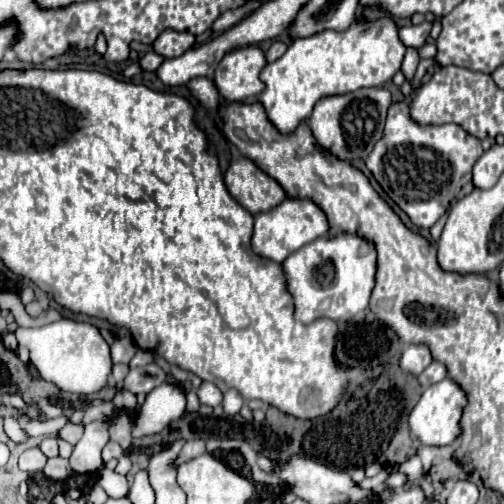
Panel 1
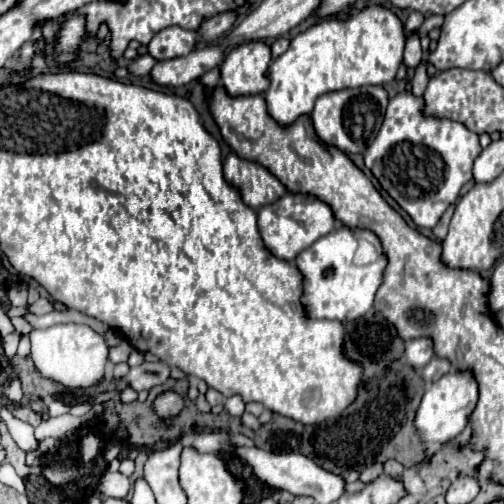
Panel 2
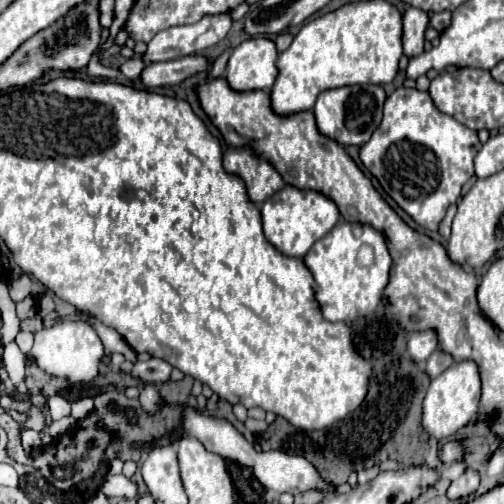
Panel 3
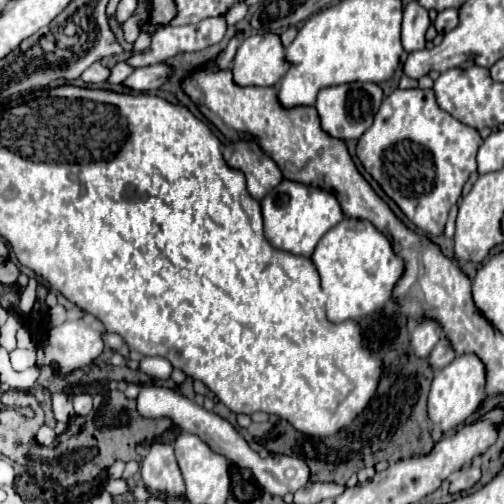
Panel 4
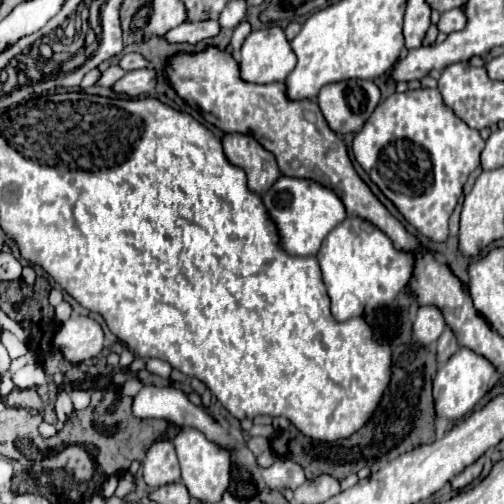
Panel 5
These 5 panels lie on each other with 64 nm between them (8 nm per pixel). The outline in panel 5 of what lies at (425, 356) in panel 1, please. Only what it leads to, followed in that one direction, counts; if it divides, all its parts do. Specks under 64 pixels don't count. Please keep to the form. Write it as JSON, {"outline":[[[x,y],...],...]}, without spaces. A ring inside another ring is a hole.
{"outline":[[[436,306],[418,308],[416,320],[414,320],[414,336],[420,344],[432,346],[440,338],[444,326],[446,326],[446,320],[444,320],[440,308],[436,308]]]}

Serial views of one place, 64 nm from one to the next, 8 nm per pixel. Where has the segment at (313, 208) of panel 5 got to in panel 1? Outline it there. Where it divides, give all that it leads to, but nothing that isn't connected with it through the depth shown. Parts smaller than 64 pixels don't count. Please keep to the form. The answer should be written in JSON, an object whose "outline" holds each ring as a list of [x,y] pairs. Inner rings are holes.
{"outline":[[[286,198],[276,208],[270,208],[266,212],[260,212],[254,216],[254,236],[252,236],[252,248],[258,256],[270,258],[274,262],[284,262],[290,254],[300,250],[302,246],[310,244],[312,240],[328,234],[328,218],[324,210],[314,204],[312,200],[292,200]]]}

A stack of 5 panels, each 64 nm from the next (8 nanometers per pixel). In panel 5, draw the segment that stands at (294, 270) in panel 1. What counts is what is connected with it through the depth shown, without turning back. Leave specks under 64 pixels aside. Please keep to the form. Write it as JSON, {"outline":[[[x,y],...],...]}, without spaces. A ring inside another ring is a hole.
{"outline":[[[348,216],[340,222],[322,242],[316,254],[328,296],[332,302],[332,316],[336,320],[348,320],[352,316],[364,316],[377,308],[392,304],[404,288],[408,288],[416,264],[416,252],[394,248],[392,240],[374,228],[368,220]]]}

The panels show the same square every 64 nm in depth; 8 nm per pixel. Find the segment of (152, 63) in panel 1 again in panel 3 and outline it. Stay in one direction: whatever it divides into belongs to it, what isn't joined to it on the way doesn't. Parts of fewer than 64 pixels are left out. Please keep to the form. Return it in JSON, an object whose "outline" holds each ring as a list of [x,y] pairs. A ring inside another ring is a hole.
{"outline":[[[134,56],[134,58],[128,58],[118,70],[122,72],[122,76],[126,80],[132,80],[132,78],[136,78],[142,72],[142,68],[144,68],[144,62],[138,56]]]}

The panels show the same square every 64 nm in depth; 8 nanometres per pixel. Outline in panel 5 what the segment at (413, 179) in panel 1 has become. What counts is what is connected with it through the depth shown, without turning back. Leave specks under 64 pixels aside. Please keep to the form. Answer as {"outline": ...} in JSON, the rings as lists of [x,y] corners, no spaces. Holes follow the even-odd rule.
{"outline":[[[418,88],[408,92],[394,92],[384,102],[376,106],[372,116],[364,122],[364,128],[354,134],[352,150],[356,162],[364,168],[370,180],[380,188],[380,192],[398,208],[398,212],[418,230],[418,234],[430,238],[432,242],[446,242],[448,220],[462,196],[462,186],[468,174],[480,166],[480,154],[484,150],[484,140],[478,130],[464,124],[442,100],[438,88]]]}

